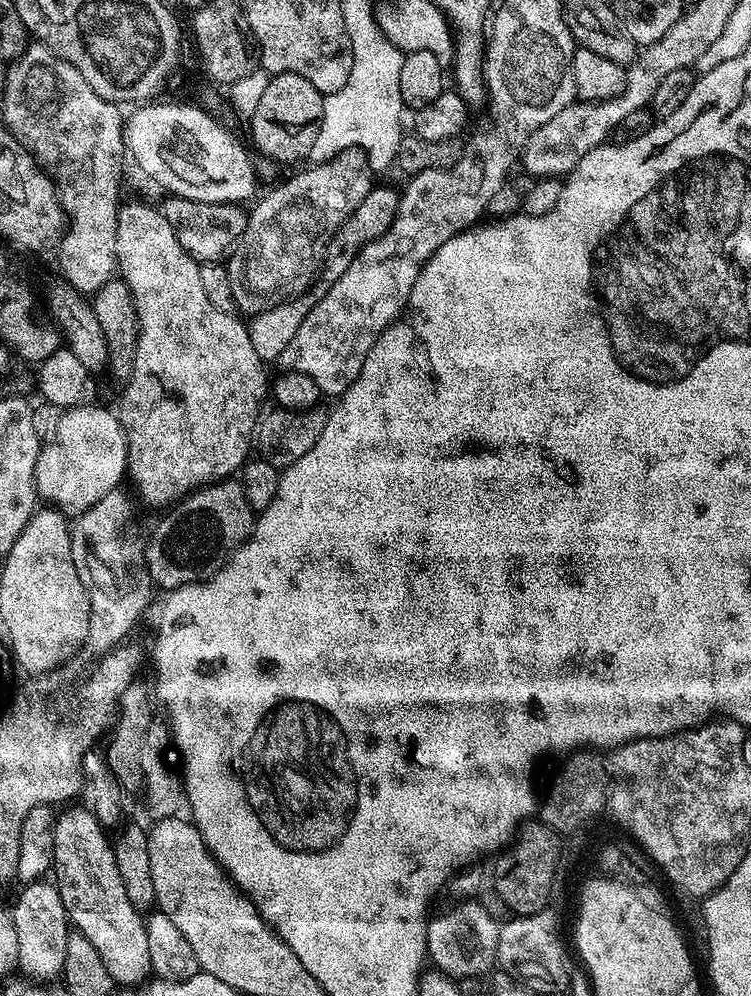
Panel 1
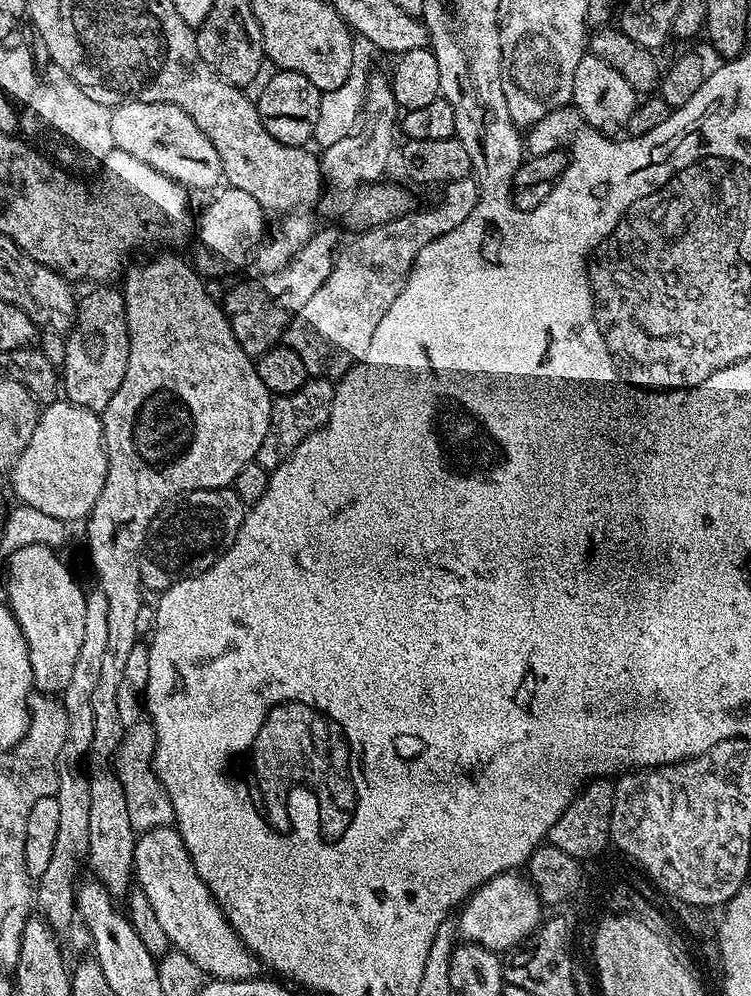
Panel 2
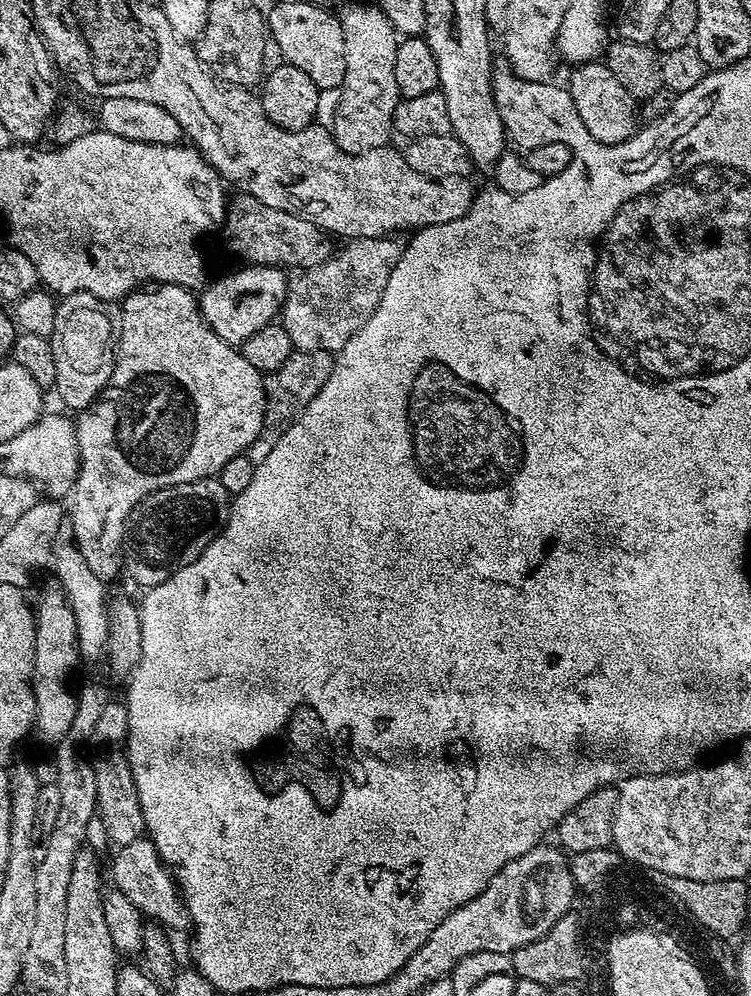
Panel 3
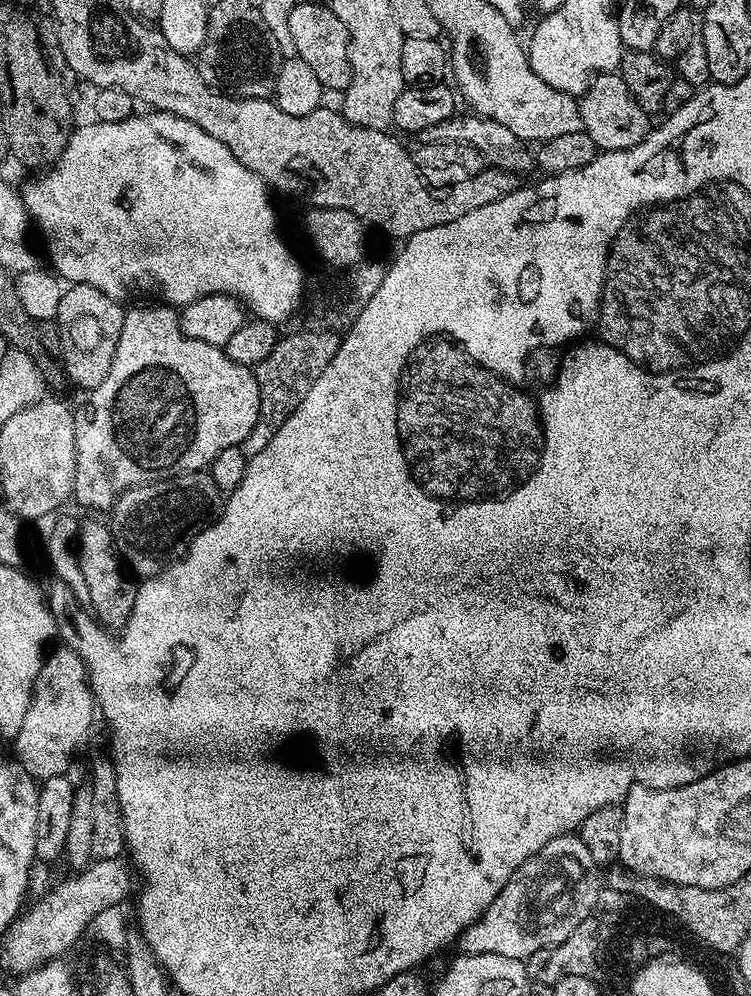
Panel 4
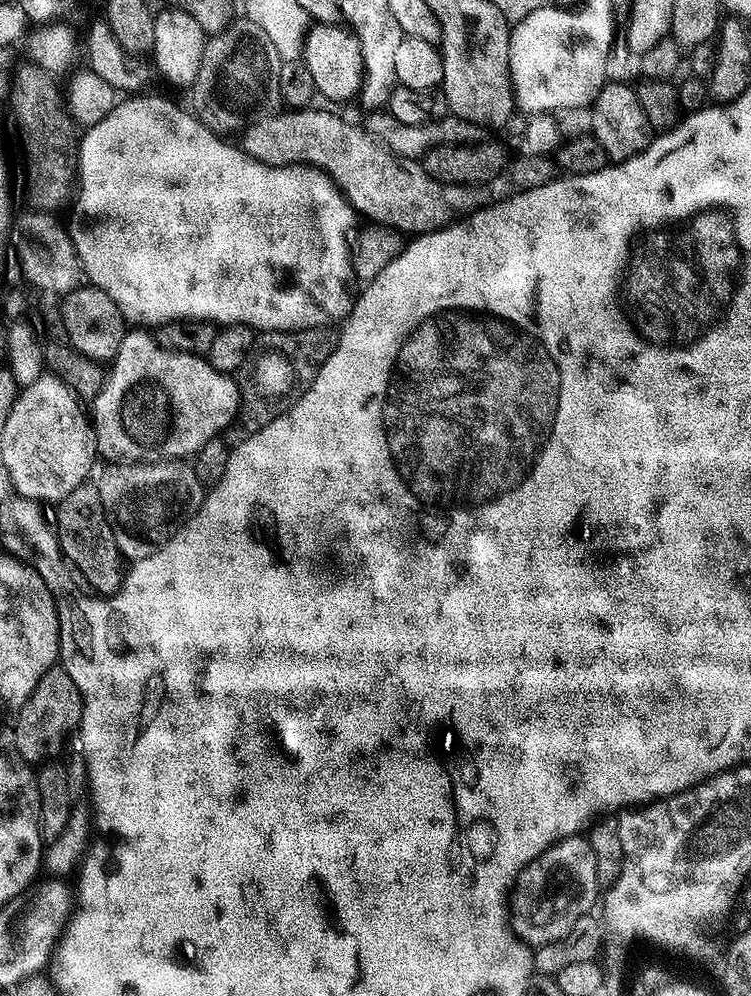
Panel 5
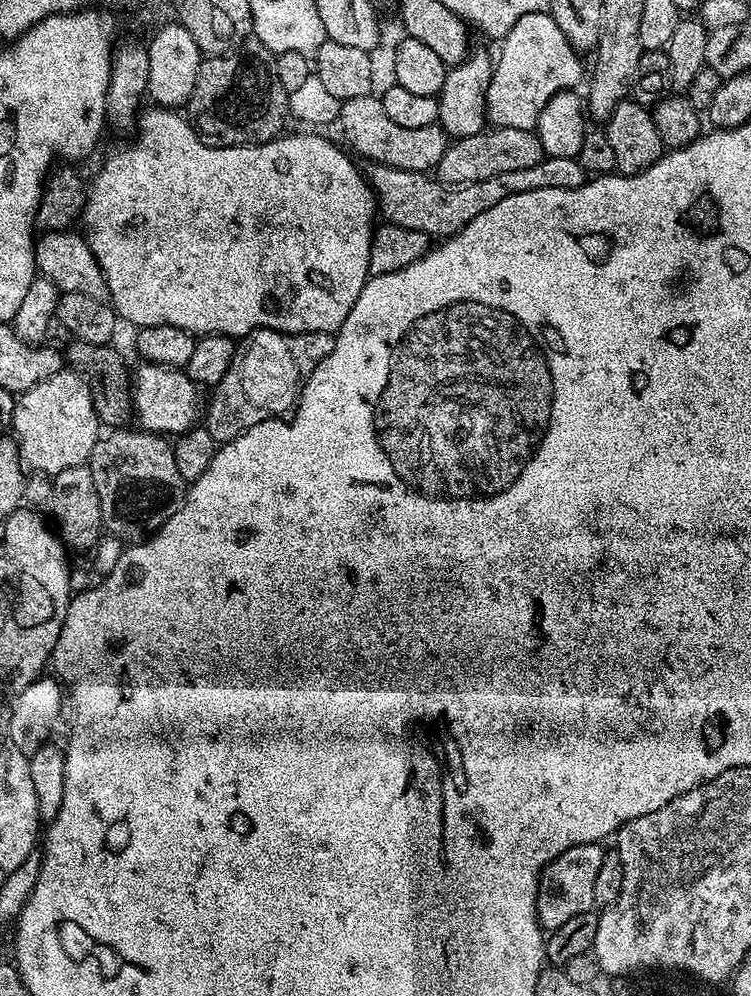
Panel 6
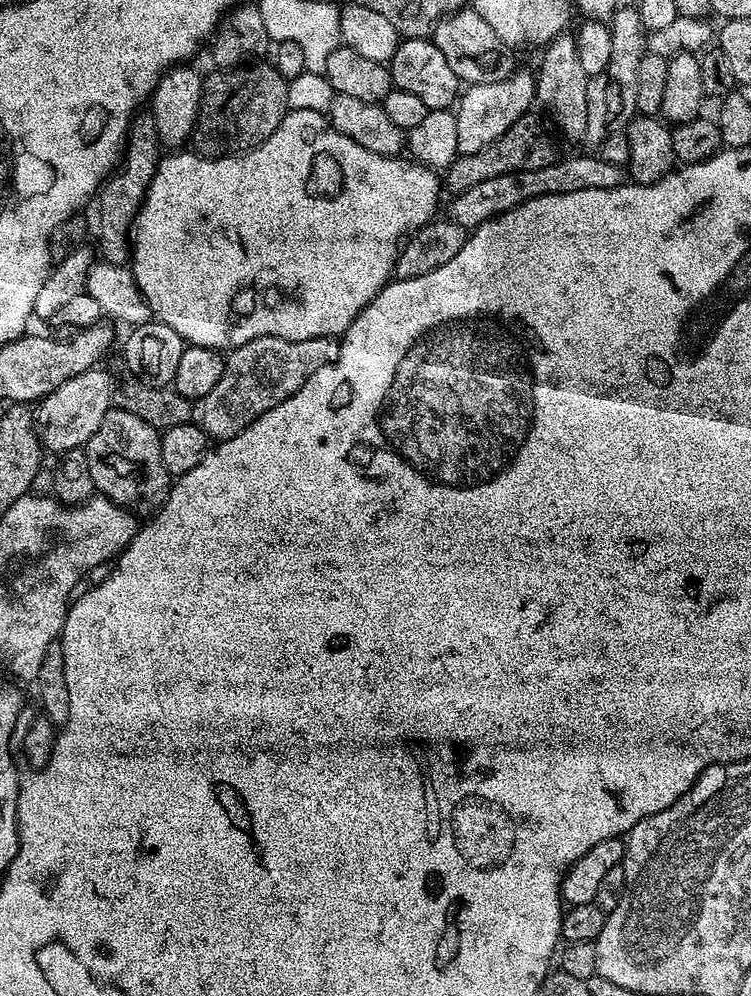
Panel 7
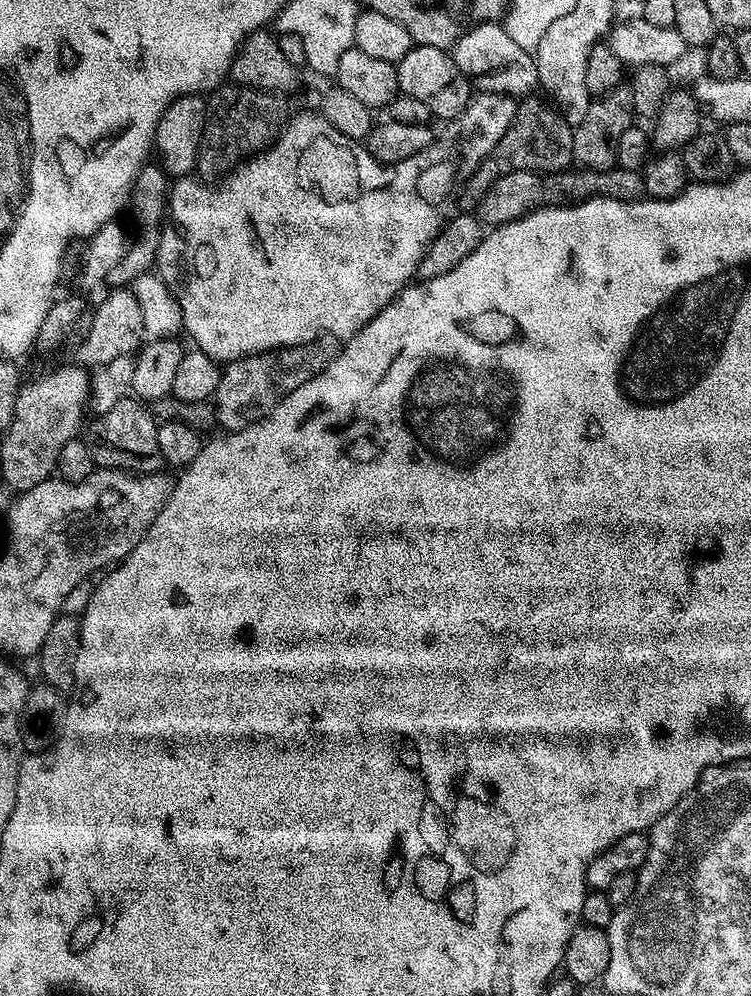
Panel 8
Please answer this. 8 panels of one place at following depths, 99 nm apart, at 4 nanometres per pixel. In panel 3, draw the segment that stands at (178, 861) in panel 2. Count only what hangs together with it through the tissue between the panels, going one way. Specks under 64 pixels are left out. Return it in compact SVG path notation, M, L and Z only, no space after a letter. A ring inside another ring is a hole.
M141 838L123 845L112 862L112 880L114 888L126 894L142 916L165 929L188 928L188 907L184 905L184 897L176 887L176 877L170 871L164 859L151 840Z

